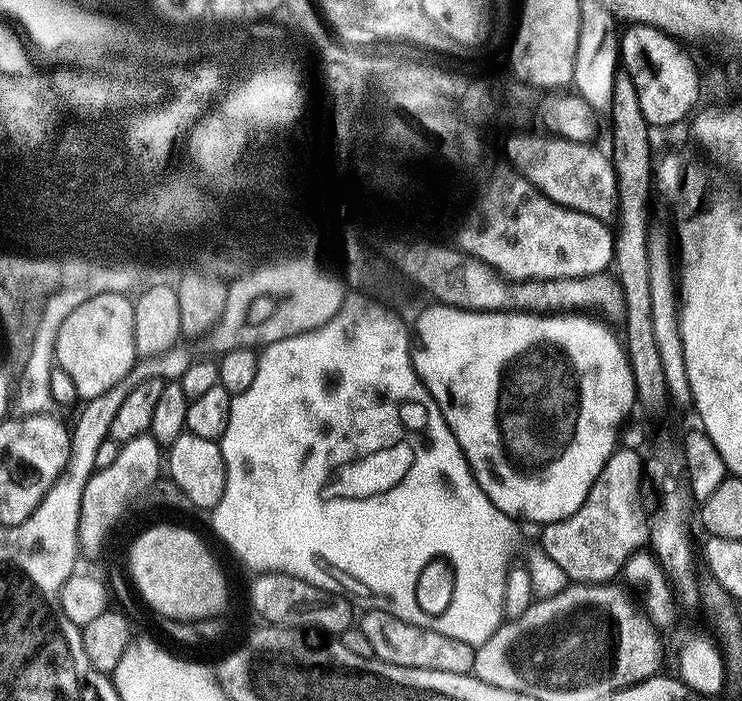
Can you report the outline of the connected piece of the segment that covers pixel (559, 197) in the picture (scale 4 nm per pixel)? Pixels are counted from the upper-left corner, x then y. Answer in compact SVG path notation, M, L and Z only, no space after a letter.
M526 130L526 134L518 134L518 132L512 134L510 154L506 154L504 160L510 166L512 176L518 184L526 184L535 197L539 197L540 200L544 200L553 208L560 209L563 213L583 212L586 206L592 210L602 208L612 214L619 213L621 185L614 162L610 158L599 160L592 147L591 143L572 142L570 146L569 142L552 144L550 148L546 148L546 140L536 142L536 130L534 134Z

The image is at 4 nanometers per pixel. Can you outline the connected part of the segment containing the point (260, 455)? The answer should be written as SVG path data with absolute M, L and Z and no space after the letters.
M373 302L353 312L352 309L345 310L315 331L288 336L267 345L259 353L259 358L254 382L250 382L246 390L233 395L228 429L218 441L228 477L222 498L218 506L211 509L210 516L212 528L220 535L221 542L228 544L229 550L246 567L257 568L257 573L284 572L288 576L297 576L327 592L344 593L357 601L369 600L367 603L373 608L385 608L406 622L438 630L438 634L458 638L473 646L485 644L504 620L504 587L520 532L516 529L517 521L498 510L482 486L478 486L434 398L425 397L416 385L416 376L411 376L408 369L408 352L404 348L402 330L379 303Z

